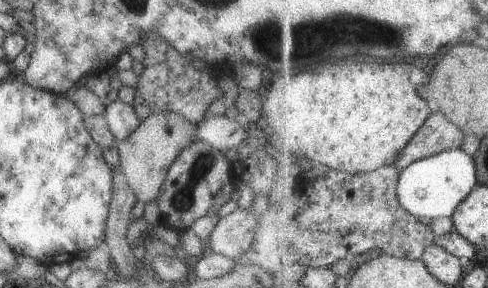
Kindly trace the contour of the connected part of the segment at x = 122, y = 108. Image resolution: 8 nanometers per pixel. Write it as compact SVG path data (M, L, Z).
M118 97L104 107L103 116L109 131L117 141L125 139L130 133L133 133L140 122L133 106L121 101Z

